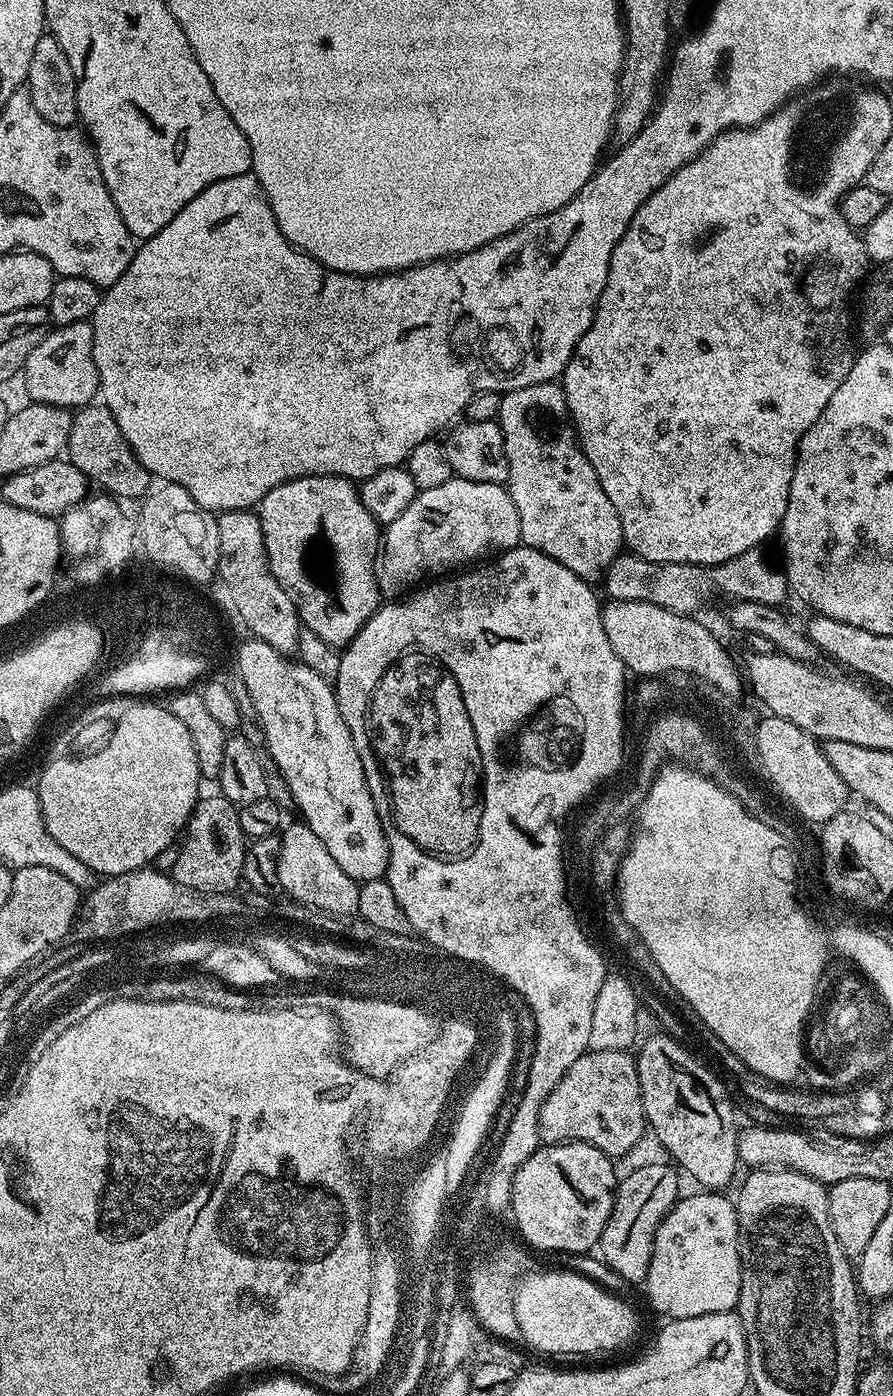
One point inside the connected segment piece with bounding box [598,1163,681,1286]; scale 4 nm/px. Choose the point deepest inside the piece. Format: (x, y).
(645, 1197)

